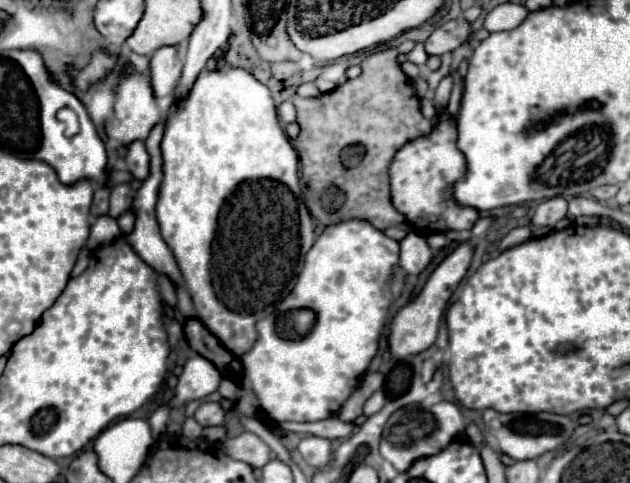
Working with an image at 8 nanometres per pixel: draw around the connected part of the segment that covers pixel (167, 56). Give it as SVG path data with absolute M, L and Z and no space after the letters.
M161 47L151 57L149 75L155 97L171 95L179 83L183 69L183 49L181 47Z

